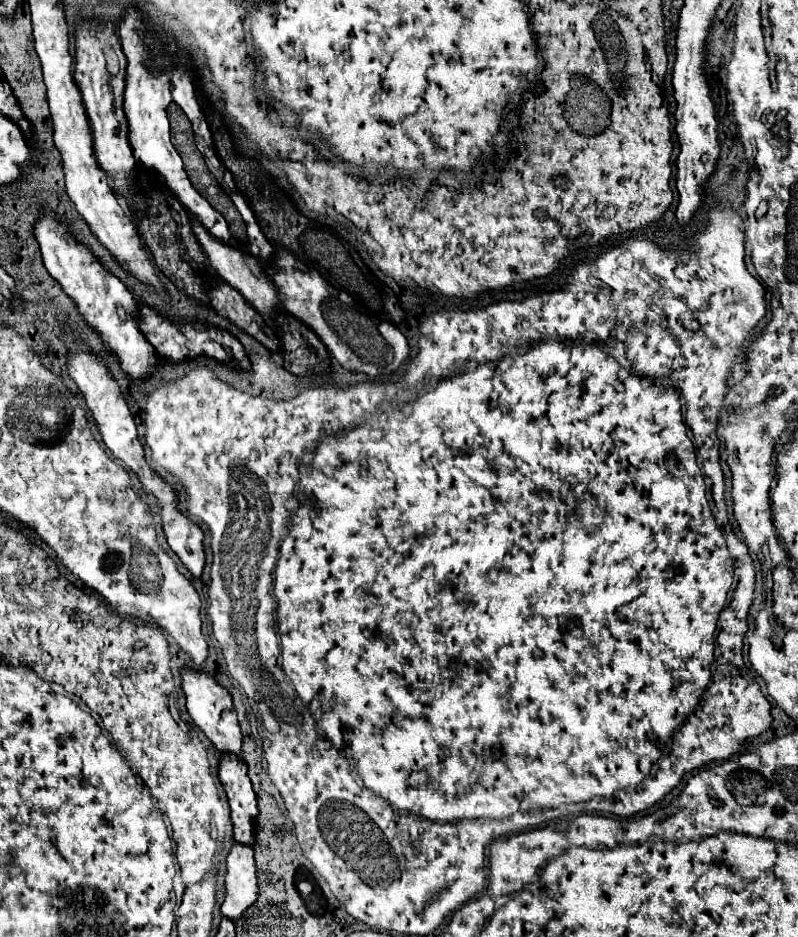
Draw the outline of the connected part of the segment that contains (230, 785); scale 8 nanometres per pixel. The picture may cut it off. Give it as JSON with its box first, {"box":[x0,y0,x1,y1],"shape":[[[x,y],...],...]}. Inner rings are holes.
{"box":[219,754,259,846],"shape":[[[223,754],[221,766],[219,766],[219,778],[229,798],[235,840],[239,844],[253,846],[255,816],[259,814],[259,808],[257,808],[257,796],[251,786],[251,778],[247,774],[247,764],[237,760],[235,756]]]}

